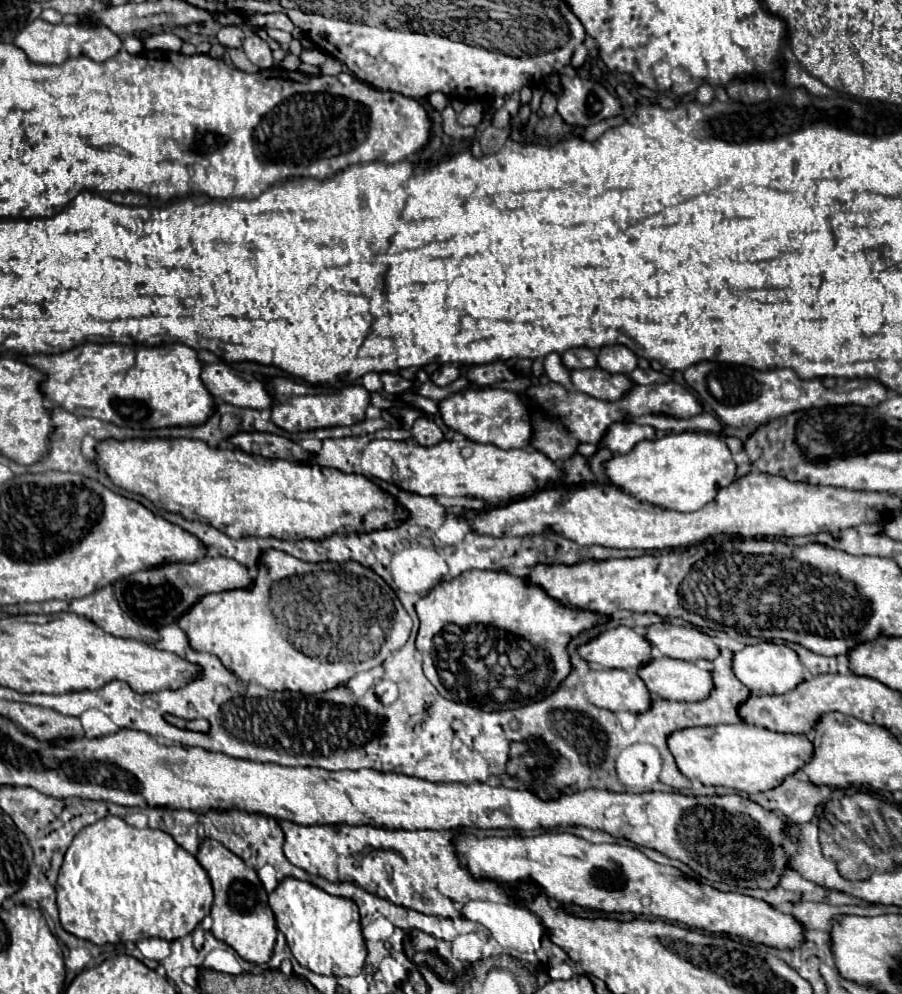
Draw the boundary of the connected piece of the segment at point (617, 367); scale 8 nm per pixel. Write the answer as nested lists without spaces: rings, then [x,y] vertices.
[[[613,344],[597,352],[597,366],[613,374],[619,372],[619,374],[629,376],[637,368],[637,356],[629,348],[621,344]]]

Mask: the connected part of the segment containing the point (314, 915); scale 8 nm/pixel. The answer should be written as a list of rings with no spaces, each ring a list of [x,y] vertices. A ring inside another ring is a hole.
[[[285,878],[269,894],[269,906],[275,914],[277,930],[285,934],[287,946],[299,966],[323,976],[357,976],[363,970],[367,948],[353,900],[331,896],[311,882]]]

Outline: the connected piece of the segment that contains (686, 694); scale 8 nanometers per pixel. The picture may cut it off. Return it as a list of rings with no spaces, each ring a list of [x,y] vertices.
[[[655,658],[639,668],[637,674],[651,694],[675,702],[703,700],[713,688],[711,672],[685,660]]]

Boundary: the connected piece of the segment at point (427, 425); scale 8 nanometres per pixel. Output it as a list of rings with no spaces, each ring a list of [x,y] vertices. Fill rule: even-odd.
[[[419,418],[415,422],[415,426],[411,428],[411,434],[415,436],[415,440],[419,444],[425,444],[425,446],[433,446],[441,440],[445,440],[445,434],[441,432],[441,428],[433,422],[429,422],[429,418]]]

